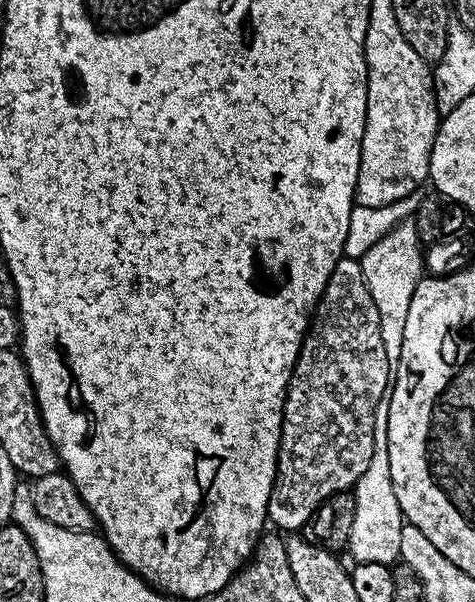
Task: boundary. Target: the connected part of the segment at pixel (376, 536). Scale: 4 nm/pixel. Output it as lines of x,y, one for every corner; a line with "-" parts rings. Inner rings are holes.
378,423
374,427
374,459
370,467
362,471
362,479
354,486
356,510
354,511
354,531
350,531
347,552
352,553
352,561
383,561
392,563
400,556
402,527
405,525
404,514
398,507
394,495
394,483
390,479
390,459
388,458
388,427

